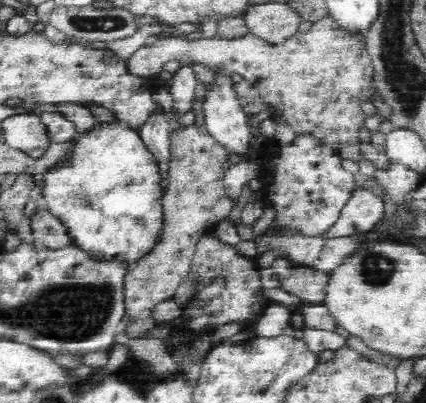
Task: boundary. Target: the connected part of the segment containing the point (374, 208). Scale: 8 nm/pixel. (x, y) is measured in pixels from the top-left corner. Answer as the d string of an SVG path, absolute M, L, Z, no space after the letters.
M372 188L356 189L334 226L321 238L347 237L361 232L374 232L383 213L384 202Z

